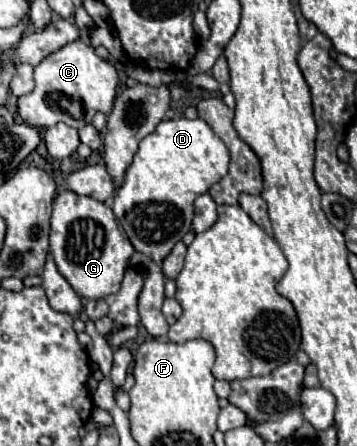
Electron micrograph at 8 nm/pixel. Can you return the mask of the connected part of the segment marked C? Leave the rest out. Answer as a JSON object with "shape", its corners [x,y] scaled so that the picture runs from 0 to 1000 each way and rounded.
{"shape":[[[216,87],[132,123],[98,150],[98,200],[48,222],[48,249],[76,280],[104,289],[132,289],[171,271],[227,289],[232,276],[255,276],[272,249],[300,258],[317,244],[328,182],[333,173],[317,141],[289,137],[255,101]]]}

